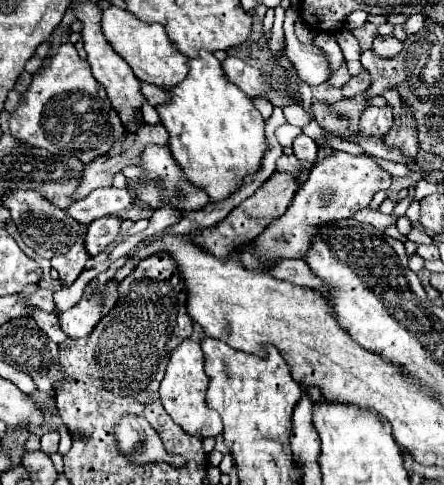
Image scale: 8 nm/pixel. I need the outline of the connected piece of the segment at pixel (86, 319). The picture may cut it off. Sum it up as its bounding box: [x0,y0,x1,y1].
[58,259,124,337]

